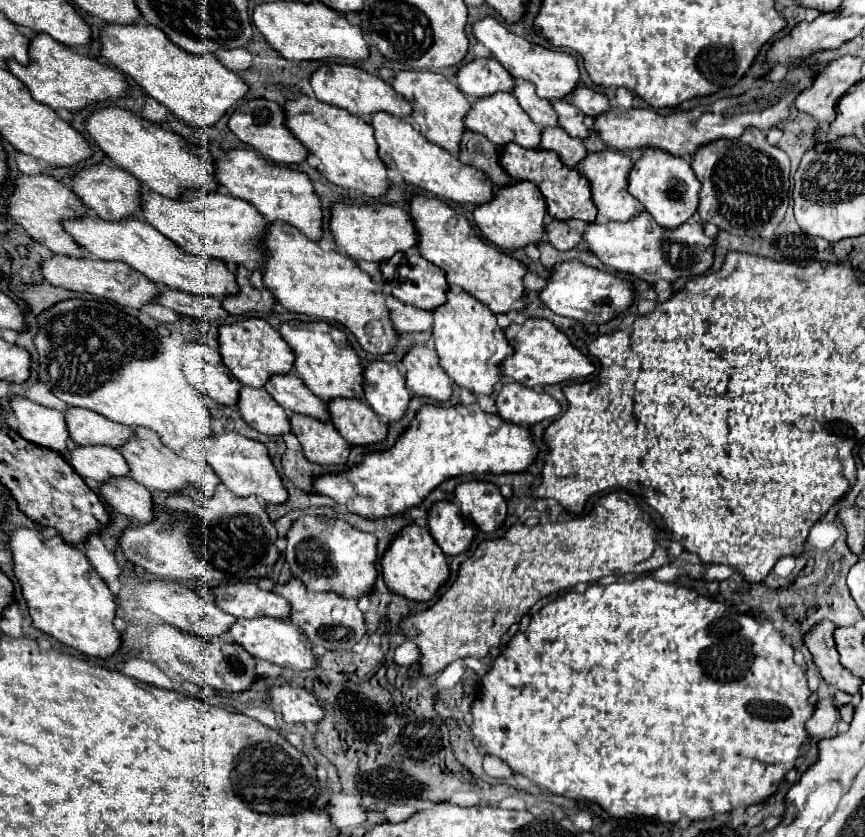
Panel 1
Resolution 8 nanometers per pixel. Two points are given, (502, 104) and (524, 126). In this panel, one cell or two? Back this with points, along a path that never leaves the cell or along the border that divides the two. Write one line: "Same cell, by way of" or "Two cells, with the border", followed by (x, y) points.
Same cell, by way of (514, 115)

